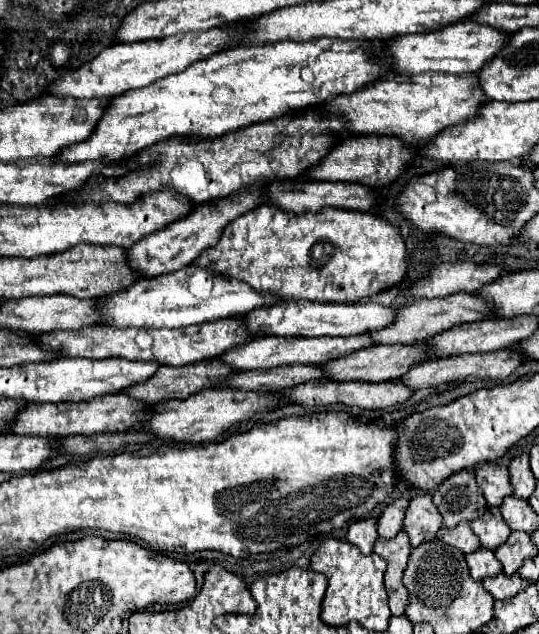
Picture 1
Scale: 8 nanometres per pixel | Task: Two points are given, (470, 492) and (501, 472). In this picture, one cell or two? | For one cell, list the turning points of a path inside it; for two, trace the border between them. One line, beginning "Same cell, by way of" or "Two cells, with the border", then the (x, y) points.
Two cells, with the border (474, 469), (477, 484), (481, 487), (481, 490), (483, 491), (483, 496), (487, 501), (488, 507)

